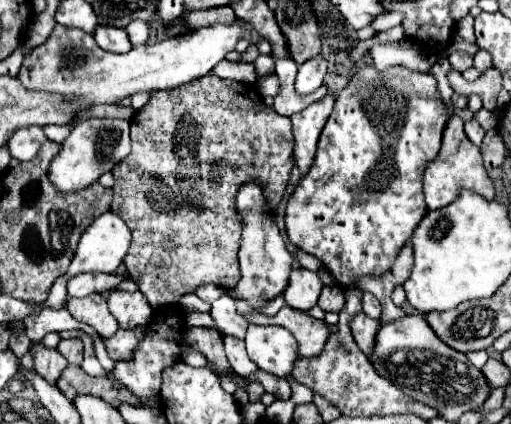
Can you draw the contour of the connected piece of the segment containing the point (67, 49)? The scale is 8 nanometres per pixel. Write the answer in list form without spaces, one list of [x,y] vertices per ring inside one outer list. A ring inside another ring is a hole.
[[[234,20],[234,24],[230,26],[200,28],[196,32],[178,38],[168,38],[152,46],[136,46],[128,54],[104,52],[90,34],[56,24],[52,36],[24,58],[18,80],[28,90],[62,94],[74,104],[118,104],[120,100],[136,92],[176,88],[204,76],[220,60],[224,60],[228,52],[234,50],[236,42],[244,32],[242,24],[242,20]]]

